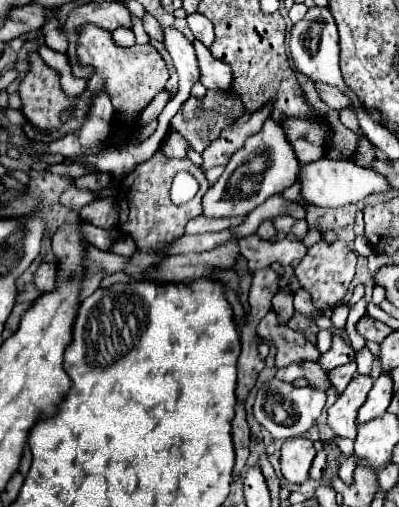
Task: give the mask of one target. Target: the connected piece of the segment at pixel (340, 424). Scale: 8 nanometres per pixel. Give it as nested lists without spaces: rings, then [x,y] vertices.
[[[354,375],[346,391],[336,399],[336,403],[328,409],[328,425],[338,437],[356,437],[356,415],[364,405],[368,391],[372,389],[372,377]]]

